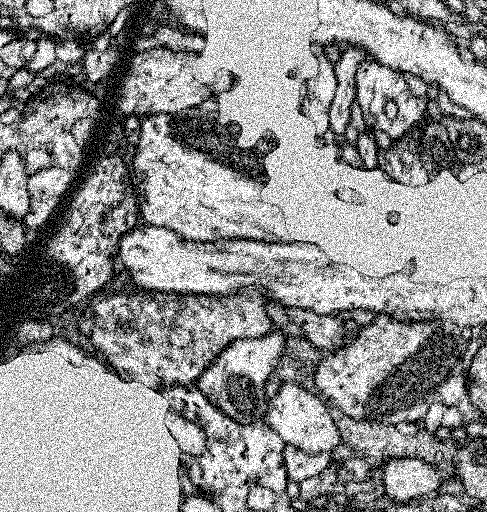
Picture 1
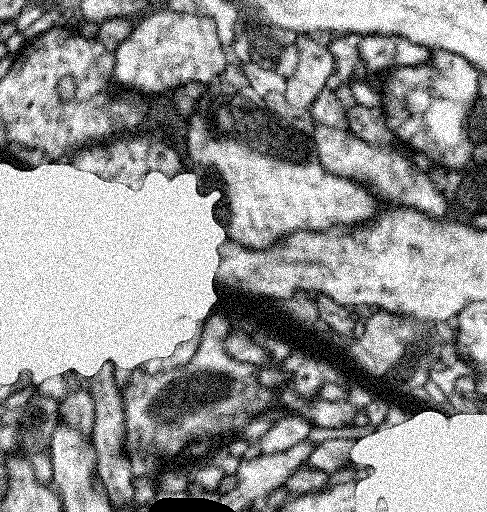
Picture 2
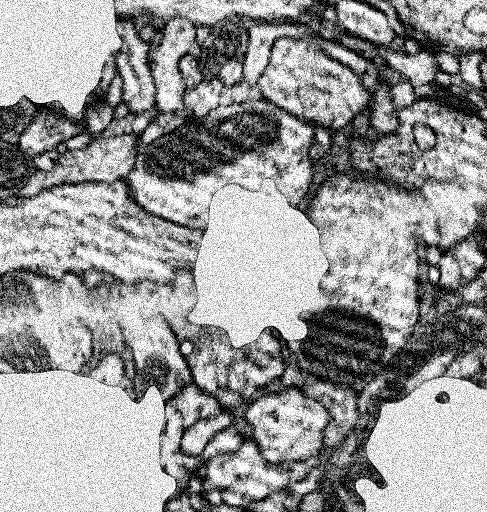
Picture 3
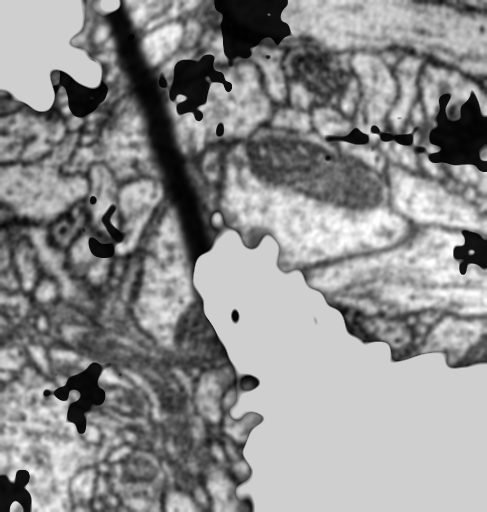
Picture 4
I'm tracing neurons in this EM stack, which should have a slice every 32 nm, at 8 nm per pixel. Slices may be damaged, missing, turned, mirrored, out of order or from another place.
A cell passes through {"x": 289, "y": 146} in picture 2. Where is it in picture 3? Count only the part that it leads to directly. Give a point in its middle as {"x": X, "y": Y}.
{"x": 236, "y": 177}

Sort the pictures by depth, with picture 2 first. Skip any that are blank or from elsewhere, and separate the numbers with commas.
2, 4, 1, 3

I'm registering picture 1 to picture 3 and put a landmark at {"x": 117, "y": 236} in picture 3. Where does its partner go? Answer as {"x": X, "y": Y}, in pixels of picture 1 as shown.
{"x": 342, "y": 270}

